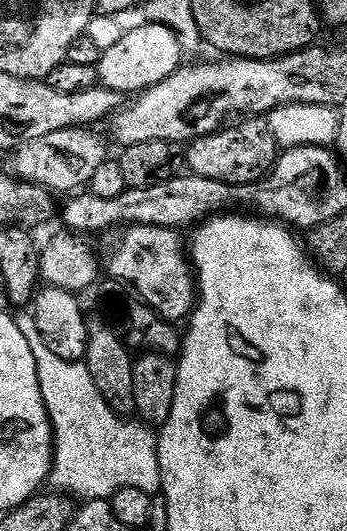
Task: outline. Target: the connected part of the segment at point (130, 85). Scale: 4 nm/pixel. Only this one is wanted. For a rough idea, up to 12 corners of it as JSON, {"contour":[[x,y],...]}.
{"contour":[[147,23],[98,61],[98,85],[137,96],[180,69],[178,34]]}

